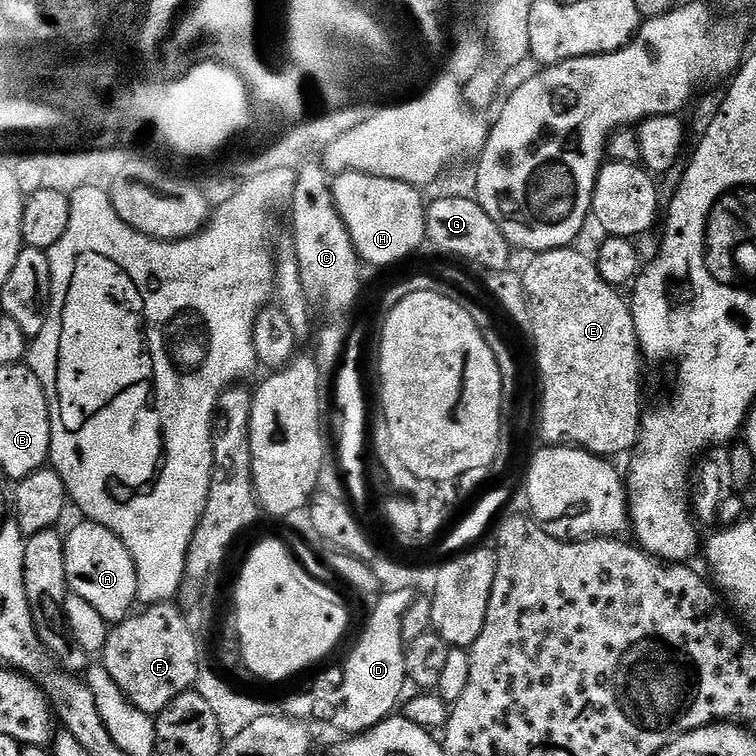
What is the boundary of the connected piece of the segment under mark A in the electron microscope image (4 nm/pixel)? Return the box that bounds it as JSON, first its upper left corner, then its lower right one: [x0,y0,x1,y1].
[64,522,138,626]

